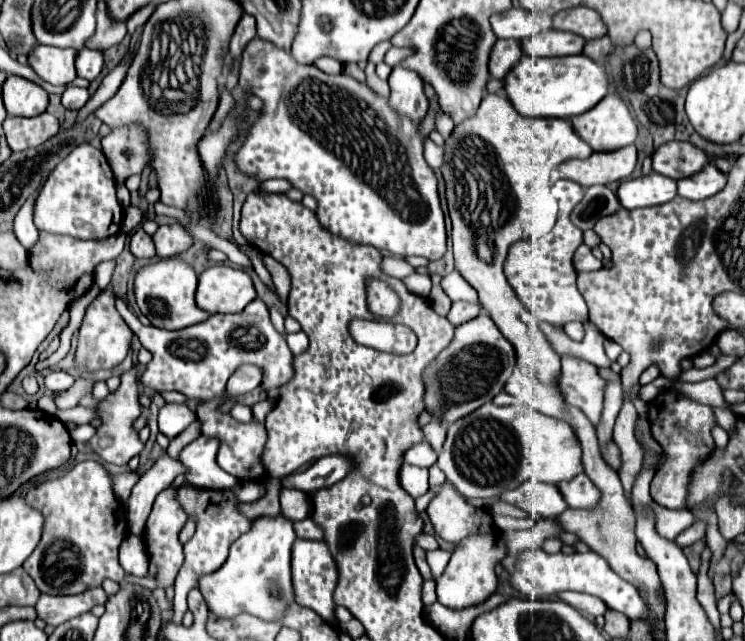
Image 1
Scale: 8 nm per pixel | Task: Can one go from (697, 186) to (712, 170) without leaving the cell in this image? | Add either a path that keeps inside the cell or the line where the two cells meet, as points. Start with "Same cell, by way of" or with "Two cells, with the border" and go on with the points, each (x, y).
Same cell, by way of (704, 177)

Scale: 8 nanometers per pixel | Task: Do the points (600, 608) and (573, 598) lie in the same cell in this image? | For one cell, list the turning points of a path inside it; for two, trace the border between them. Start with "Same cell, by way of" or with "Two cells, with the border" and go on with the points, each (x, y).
Same cell, by way of (587, 603)

